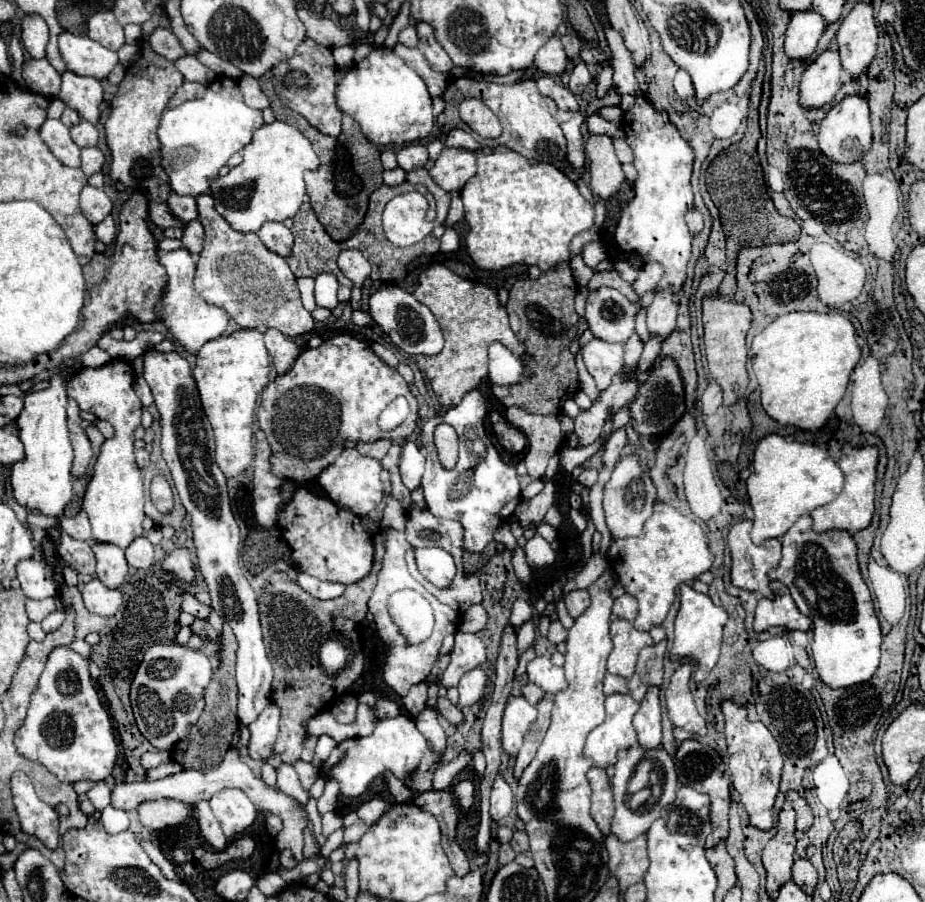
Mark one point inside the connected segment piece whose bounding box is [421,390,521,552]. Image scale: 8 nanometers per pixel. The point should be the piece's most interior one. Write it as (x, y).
(481, 492)

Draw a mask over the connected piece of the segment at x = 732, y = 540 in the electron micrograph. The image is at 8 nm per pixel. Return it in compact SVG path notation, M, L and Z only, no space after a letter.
M743 520L735 526L731 526L729 534L727 534L727 544L731 548L731 556L733 556L733 566L731 566L731 582L733 586L737 588L745 588L745 590L751 590L759 596L765 596L765 598L773 598L773 592L769 588L769 572L773 568L777 568L777 564L781 562L781 540L765 540L763 544L755 546L751 542L751 526L753 522L751 520Z

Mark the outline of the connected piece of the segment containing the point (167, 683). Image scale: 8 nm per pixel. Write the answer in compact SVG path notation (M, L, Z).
M177 642L151 646L145 652L131 684L131 706L139 732L157 750L171 752L171 748L185 738L189 728L199 720L205 706L203 694L209 680L211 662L199 650L191 650L189 646L181 646Z

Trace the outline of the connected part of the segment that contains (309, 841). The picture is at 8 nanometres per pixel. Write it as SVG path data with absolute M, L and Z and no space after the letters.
M305 828L303 836L305 836L305 848L303 848L305 858L319 858L319 854L317 854L319 850L317 850L317 846L315 846L315 838L313 838L311 830L309 830L309 828Z

